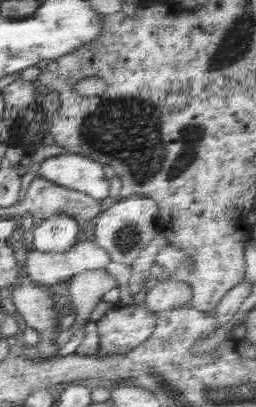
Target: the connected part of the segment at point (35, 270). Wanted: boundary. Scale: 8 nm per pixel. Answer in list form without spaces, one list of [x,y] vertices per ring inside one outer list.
[[[76,242],[64,252],[30,250],[25,258],[25,272],[34,286],[49,287],[85,270],[106,269],[109,254],[97,242]]]

